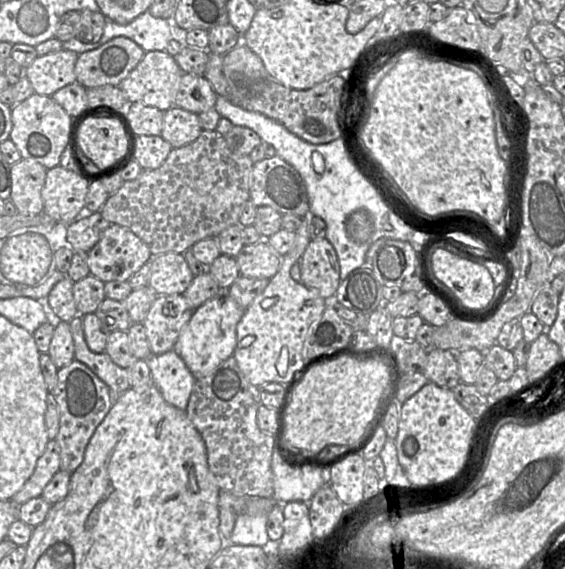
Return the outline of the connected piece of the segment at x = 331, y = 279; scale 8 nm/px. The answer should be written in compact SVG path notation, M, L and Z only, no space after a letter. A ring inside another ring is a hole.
M326 239L311 240L299 261L301 282L324 299L333 299L341 282L334 247Z

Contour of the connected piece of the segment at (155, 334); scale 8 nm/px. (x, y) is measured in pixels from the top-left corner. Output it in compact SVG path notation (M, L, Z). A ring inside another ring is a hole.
M181 294L157 295L142 322L153 355L174 348L194 310Z

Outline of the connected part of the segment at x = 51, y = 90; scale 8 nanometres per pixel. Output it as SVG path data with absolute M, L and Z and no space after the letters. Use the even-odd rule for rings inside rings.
M62 49L55 53L37 56L24 69L24 75L31 82L35 93L52 96L62 87L76 82L76 52Z

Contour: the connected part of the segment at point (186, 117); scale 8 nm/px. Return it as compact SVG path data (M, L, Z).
M173 106L164 112L161 137L173 148L180 148L194 142L202 133L199 114Z

